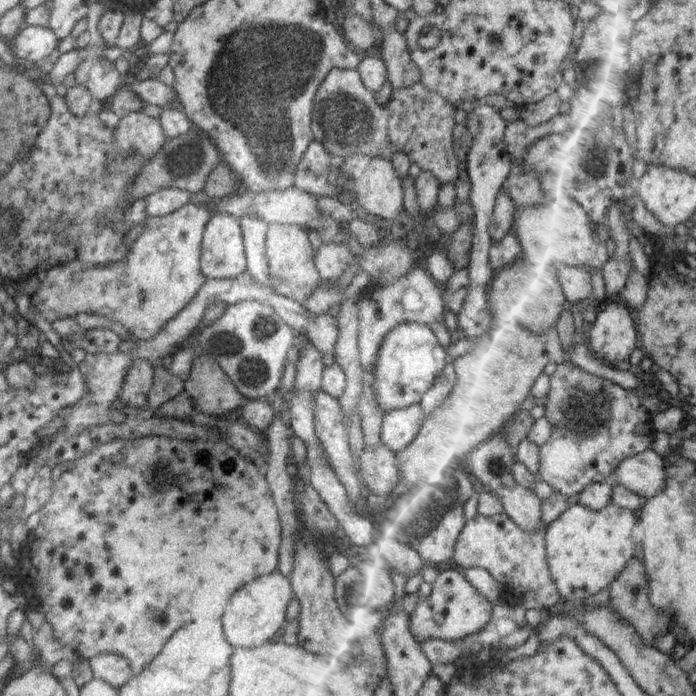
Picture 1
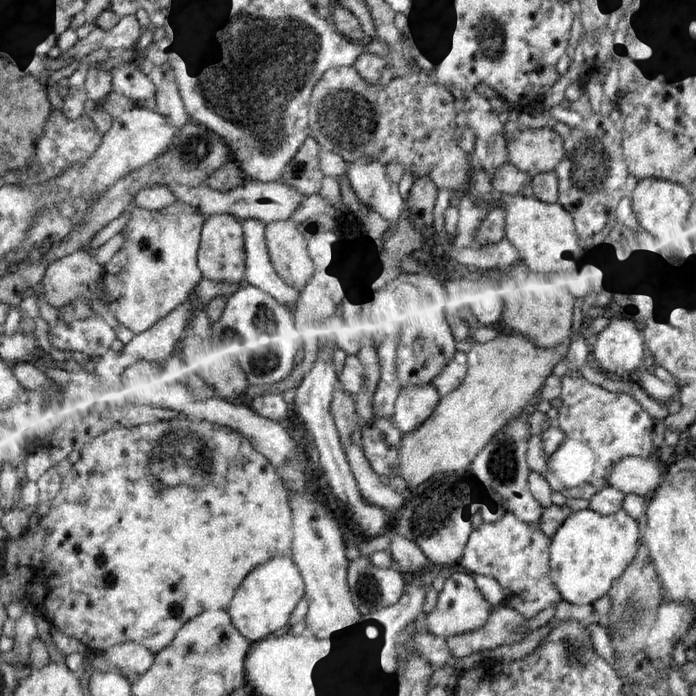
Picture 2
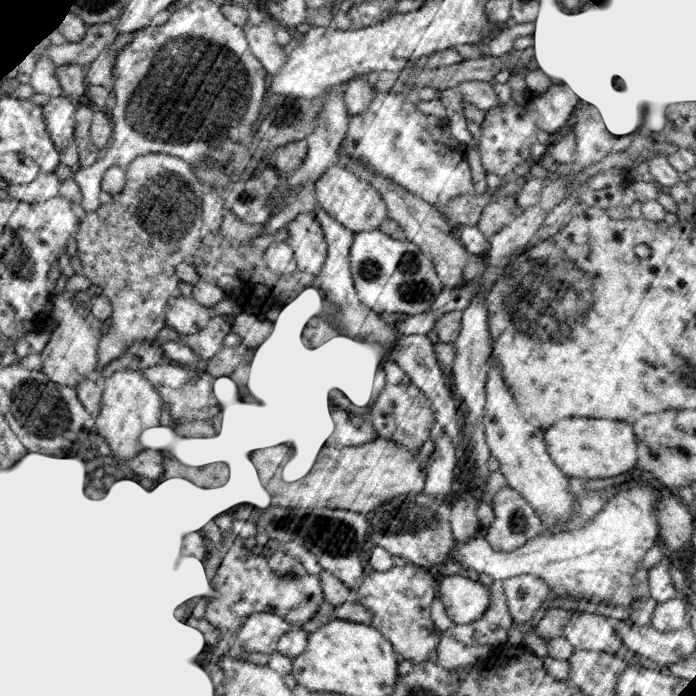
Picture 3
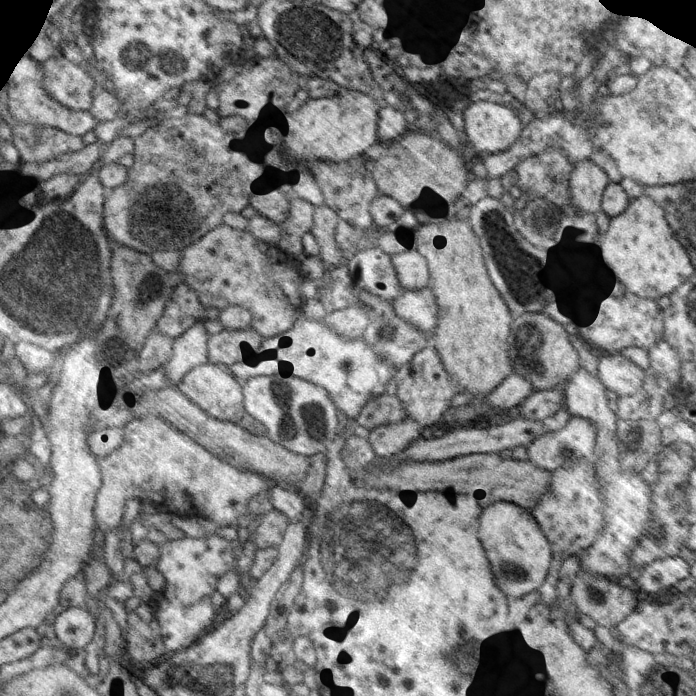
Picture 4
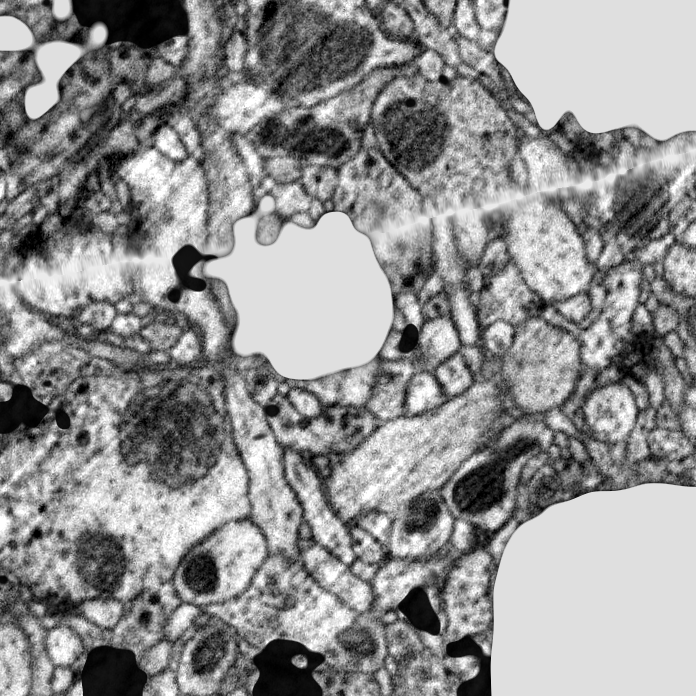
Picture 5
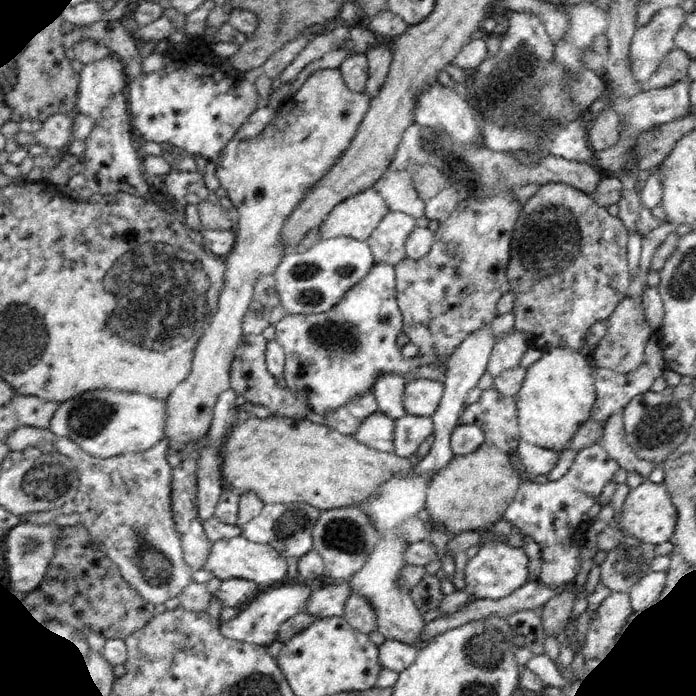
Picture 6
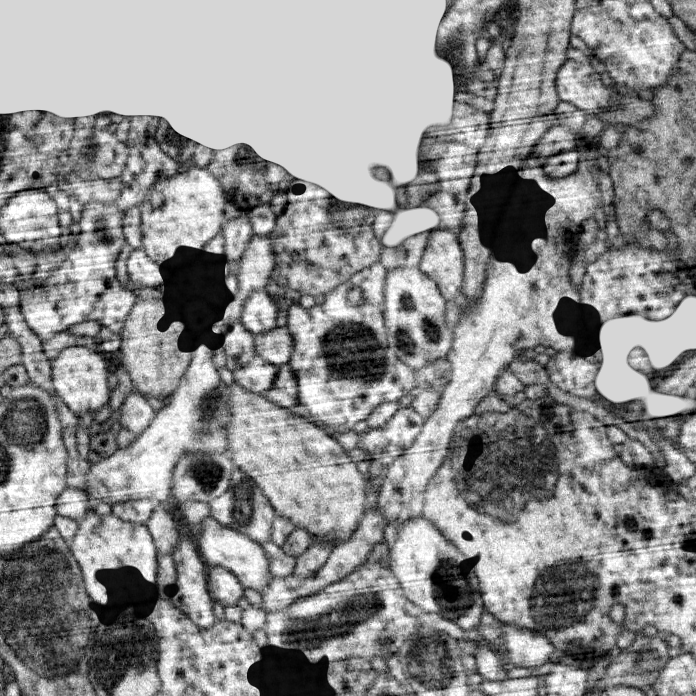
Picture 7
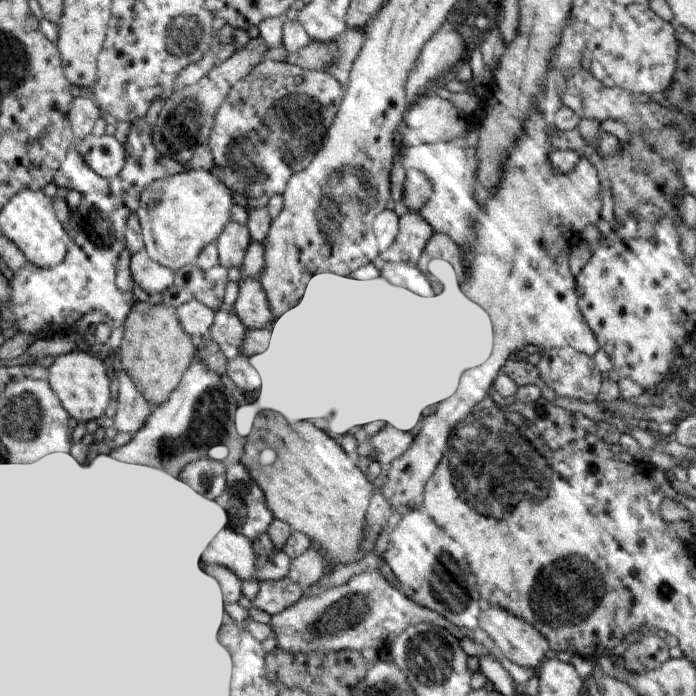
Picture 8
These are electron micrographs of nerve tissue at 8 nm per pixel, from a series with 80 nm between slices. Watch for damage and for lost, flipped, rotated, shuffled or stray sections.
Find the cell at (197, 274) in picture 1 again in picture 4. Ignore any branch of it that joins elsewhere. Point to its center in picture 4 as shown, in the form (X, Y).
(157, 461)

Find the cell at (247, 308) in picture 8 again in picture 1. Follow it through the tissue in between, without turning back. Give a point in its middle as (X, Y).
(411, 358)

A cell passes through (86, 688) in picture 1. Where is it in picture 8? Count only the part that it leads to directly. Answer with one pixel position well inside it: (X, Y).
(559, 685)

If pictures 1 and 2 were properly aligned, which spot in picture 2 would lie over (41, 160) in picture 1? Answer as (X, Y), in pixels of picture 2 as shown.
(36, 157)

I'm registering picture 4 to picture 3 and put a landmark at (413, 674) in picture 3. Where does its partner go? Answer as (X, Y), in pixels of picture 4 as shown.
(678, 308)

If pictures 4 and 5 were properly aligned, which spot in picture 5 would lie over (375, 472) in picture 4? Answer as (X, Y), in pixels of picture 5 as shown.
(246, 414)

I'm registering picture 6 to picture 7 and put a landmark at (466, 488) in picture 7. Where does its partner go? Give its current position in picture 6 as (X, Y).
(164, 343)

